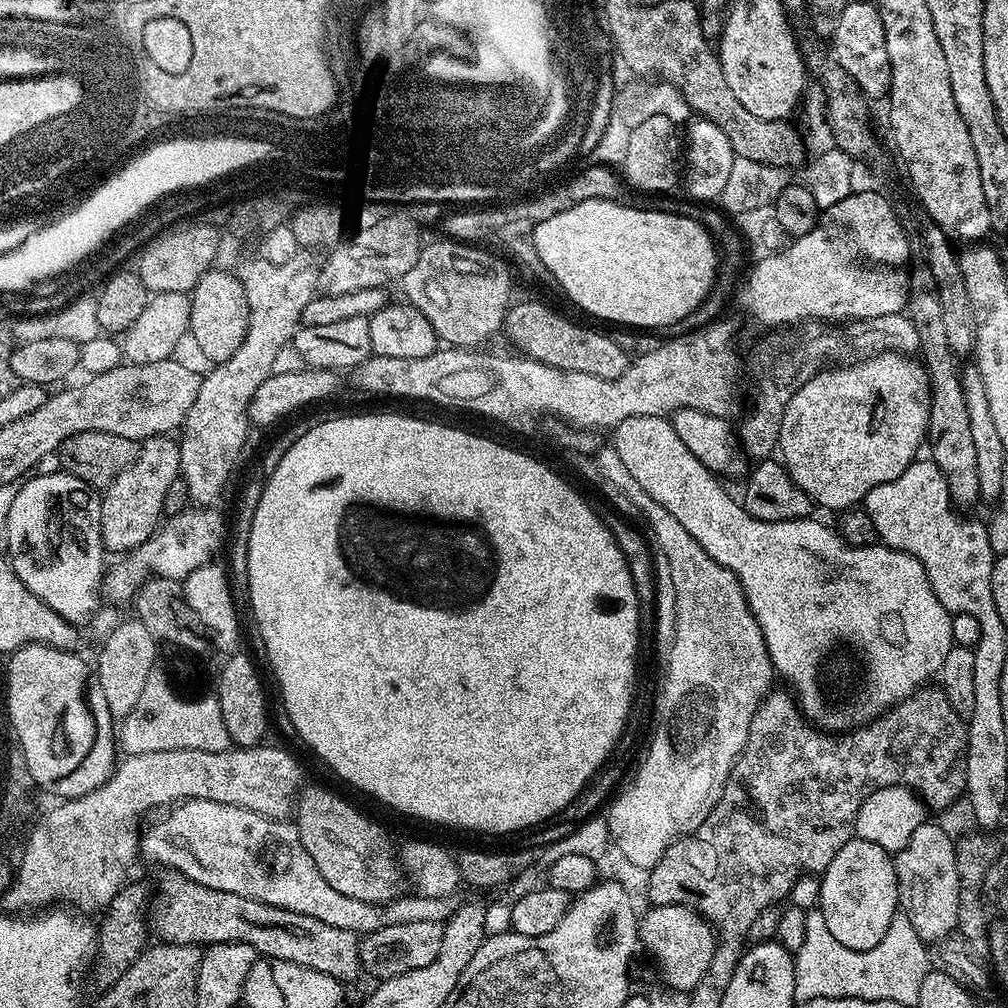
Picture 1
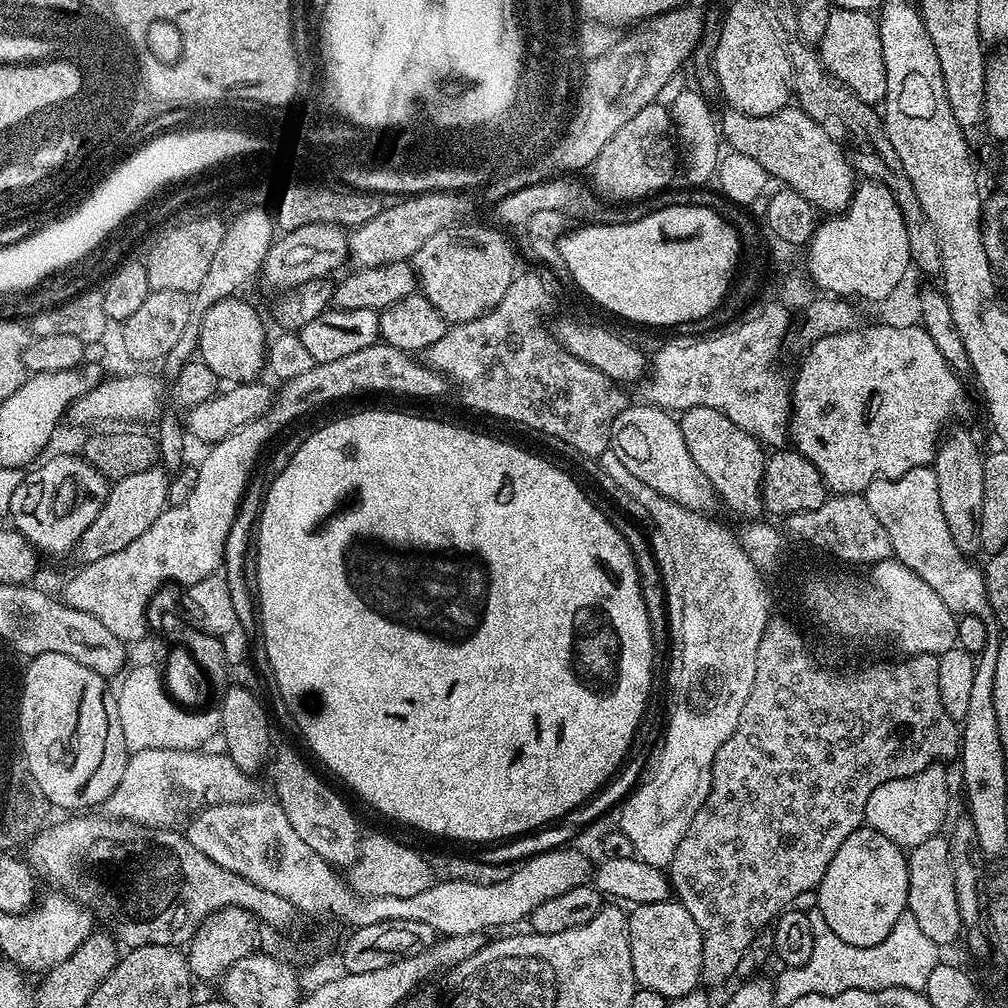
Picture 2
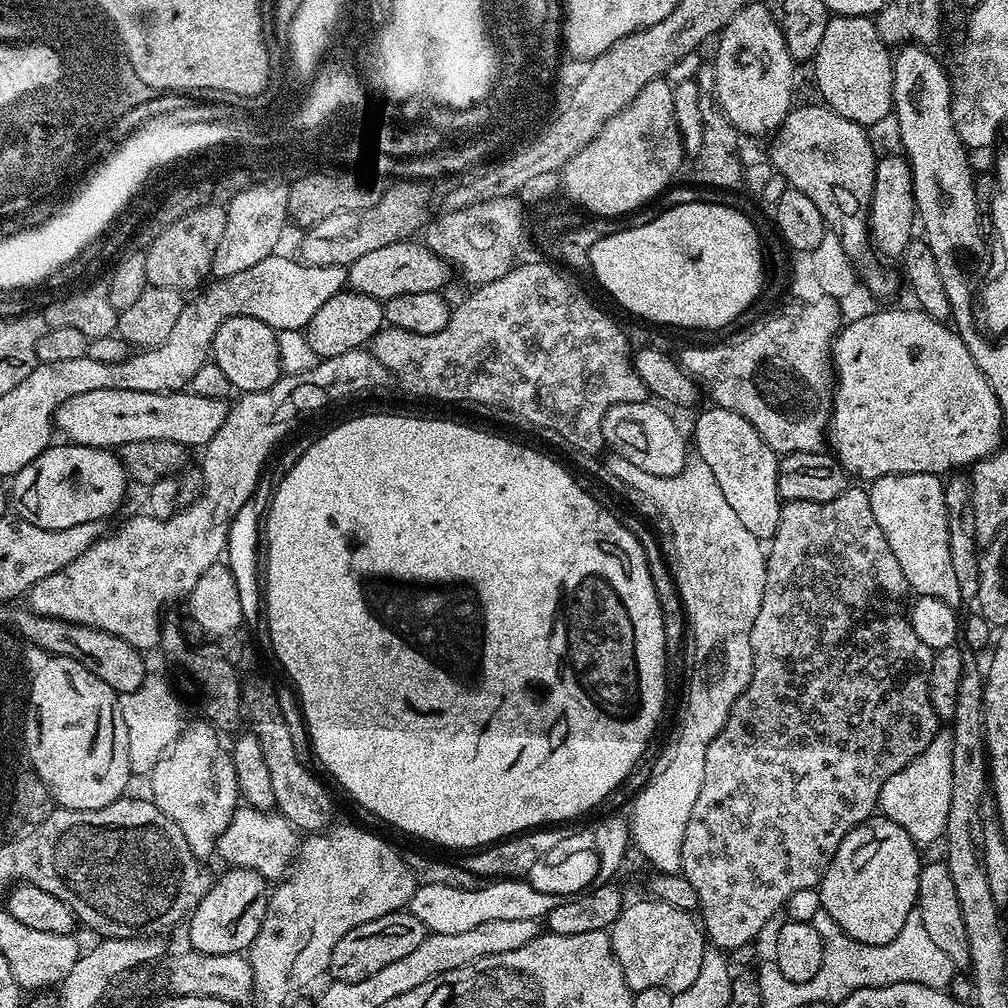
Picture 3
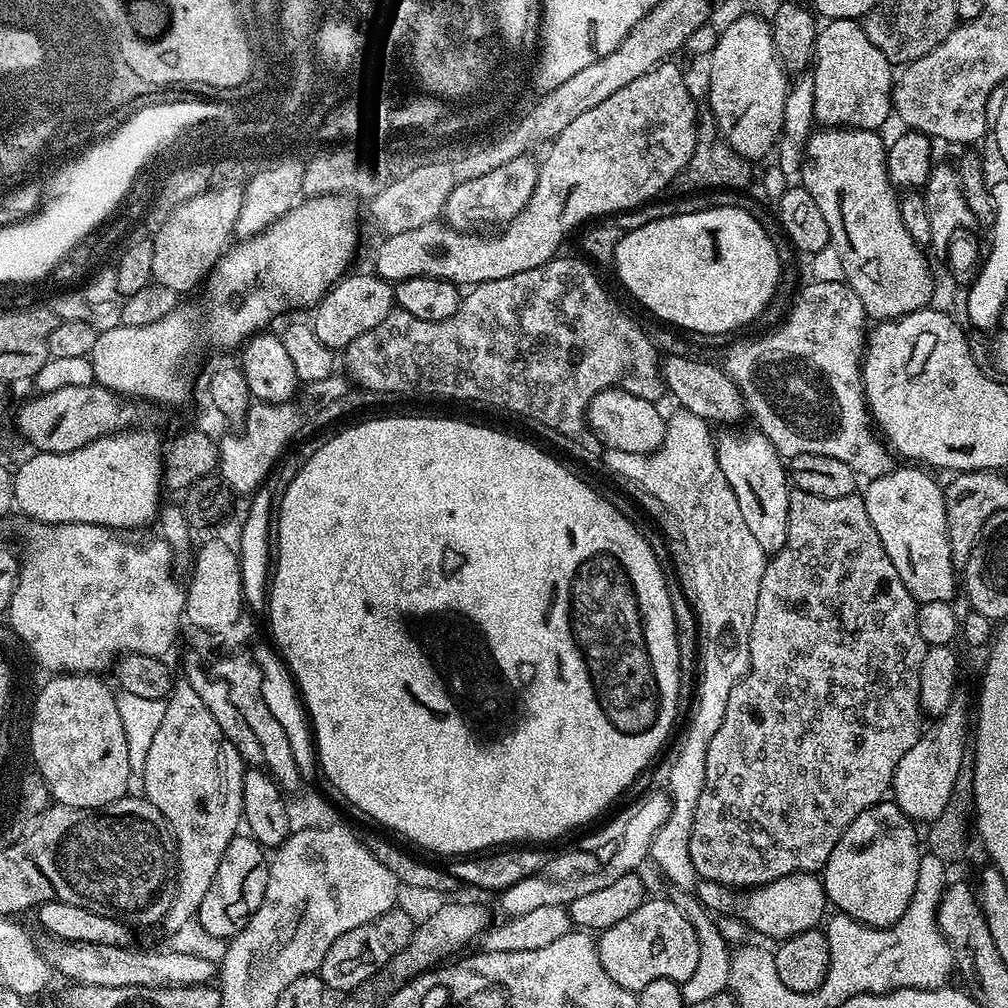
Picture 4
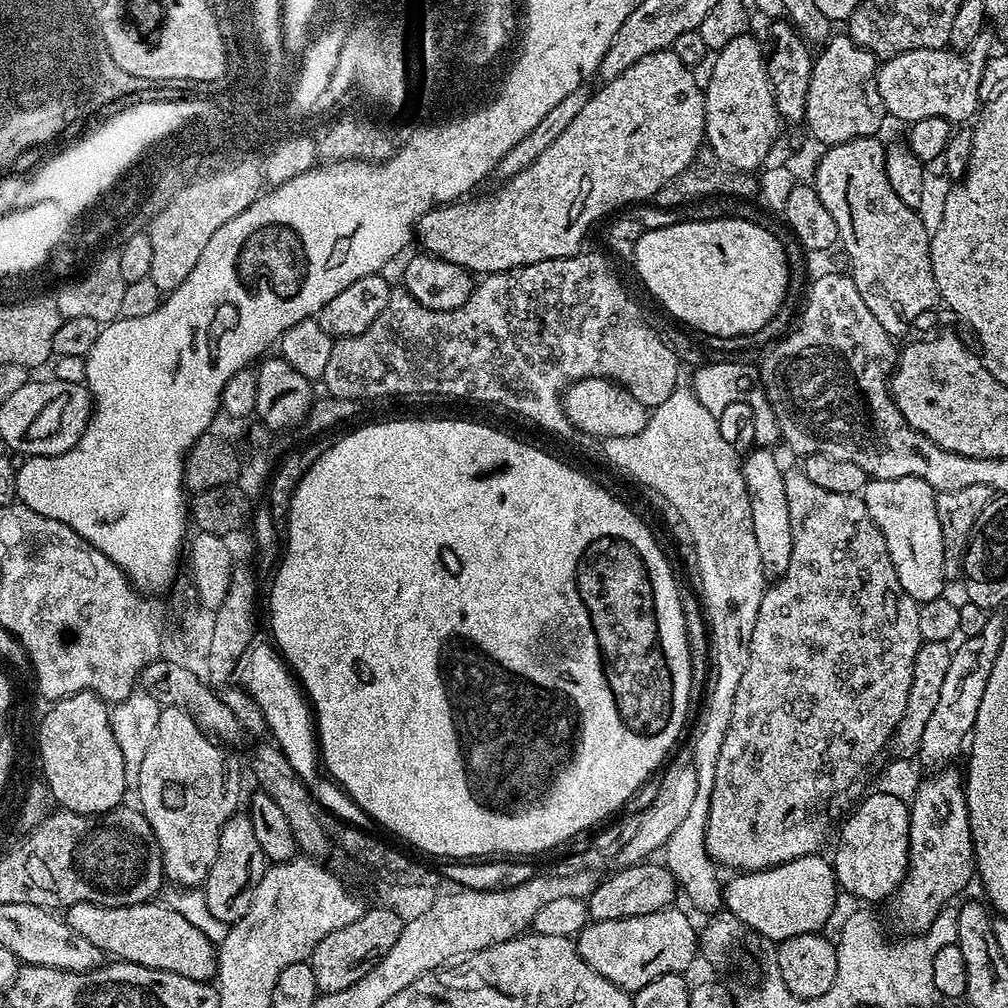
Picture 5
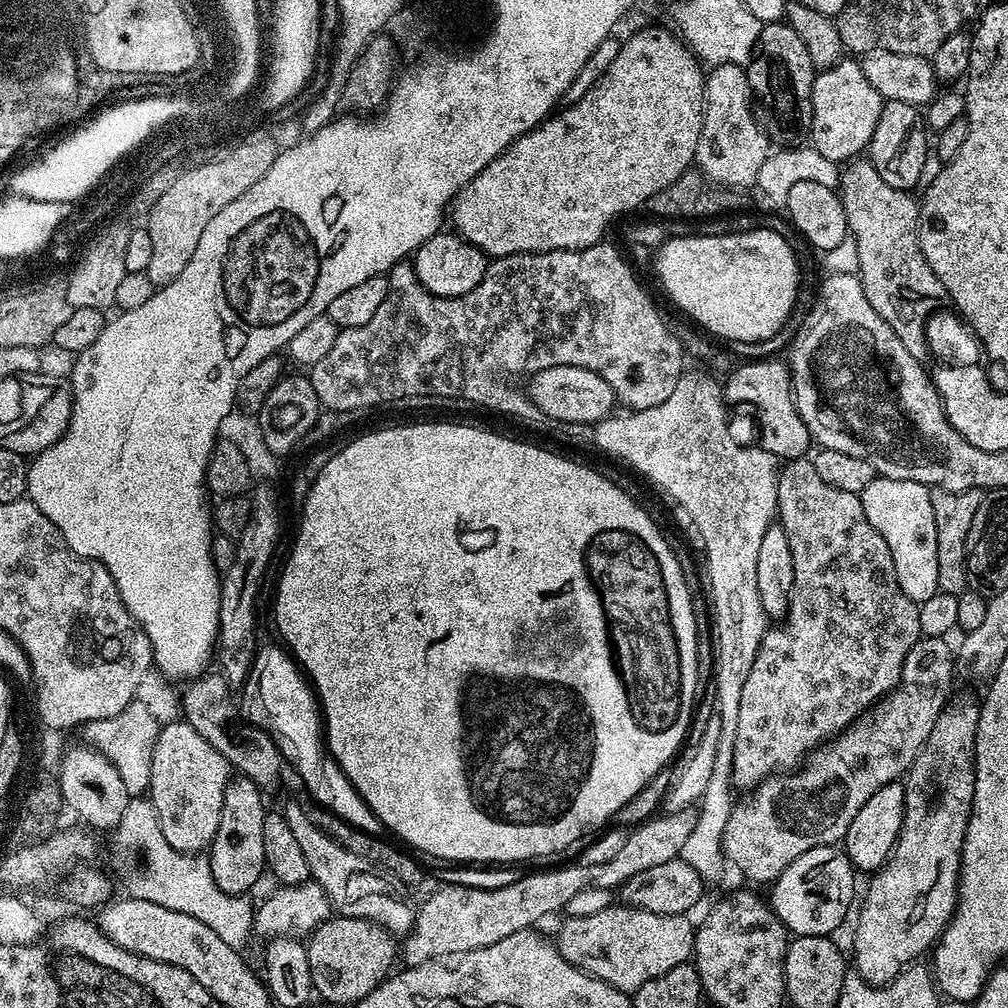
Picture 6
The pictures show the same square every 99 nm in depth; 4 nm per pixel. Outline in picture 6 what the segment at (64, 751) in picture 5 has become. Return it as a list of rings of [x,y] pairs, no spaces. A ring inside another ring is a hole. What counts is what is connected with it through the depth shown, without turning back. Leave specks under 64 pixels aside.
[[[82,751],[72,752],[71,756],[59,760],[58,777],[61,801],[65,805],[68,803],[89,824],[87,825],[89,829],[114,830],[120,825],[130,797],[126,786],[122,786],[122,778],[119,777],[118,770],[114,770],[114,766],[104,755],[94,756],[91,752]]]

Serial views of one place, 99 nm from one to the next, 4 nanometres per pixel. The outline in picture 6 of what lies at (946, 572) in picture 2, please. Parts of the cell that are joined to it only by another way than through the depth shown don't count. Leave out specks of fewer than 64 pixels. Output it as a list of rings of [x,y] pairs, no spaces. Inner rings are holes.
[[[877,476],[874,482],[870,482],[870,486],[866,486],[866,490],[858,493],[862,502],[862,510],[866,510],[866,518],[870,518],[870,526],[874,526],[874,530],[878,530],[878,534],[882,534],[882,539],[886,541],[886,546],[890,546],[890,558],[894,558],[894,574],[898,574],[898,586],[902,586],[902,594],[906,594],[906,598],[913,600],[917,606],[922,602],[926,602],[926,598],[934,598],[934,594],[940,591],[940,587],[938,586],[938,530],[934,530],[932,493],[933,489],[922,482],[886,478],[885,476]]]

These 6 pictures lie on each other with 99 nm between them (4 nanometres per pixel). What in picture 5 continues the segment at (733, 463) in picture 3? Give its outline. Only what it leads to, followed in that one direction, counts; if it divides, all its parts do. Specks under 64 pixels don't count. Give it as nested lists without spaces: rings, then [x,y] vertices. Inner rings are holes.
[[[756,450],[743,457],[744,481],[750,498],[750,518],[754,518],[754,539],[758,545],[758,558],[762,558],[765,577],[779,578],[790,567],[790,554],[794,551],[794,534],[790,530],[790,506],[786,506],[784,468],[776,461],[772,450]]]

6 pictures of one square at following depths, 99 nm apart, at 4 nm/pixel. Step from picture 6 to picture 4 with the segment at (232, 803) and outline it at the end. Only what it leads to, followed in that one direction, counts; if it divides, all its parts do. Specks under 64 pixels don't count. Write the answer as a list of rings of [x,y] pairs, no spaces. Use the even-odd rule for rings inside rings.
[[[237,834],[233,837],[222,854],[217,873],[214,874],[213,882],[210,883],[210,888],[199,908],[198,923],[204,927],[206,935],[227,942],[243,930],[246,922],[264,901],[268,865],[265,849],[261,848],[257,840],[253,840],[247,834]]]

